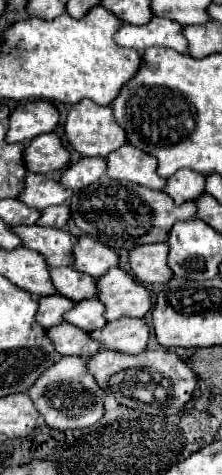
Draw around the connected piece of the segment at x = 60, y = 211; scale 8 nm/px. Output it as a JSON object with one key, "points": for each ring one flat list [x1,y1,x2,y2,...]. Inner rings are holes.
{"points":[[65,203,65,205,57,205,57,207,47,207,47,209,41,213,39,225,63,229,69,219,71,219,71,211,69,211,69,205]]}

